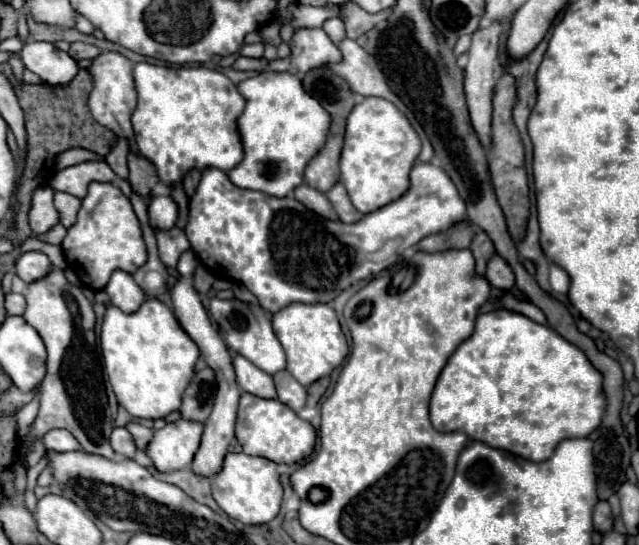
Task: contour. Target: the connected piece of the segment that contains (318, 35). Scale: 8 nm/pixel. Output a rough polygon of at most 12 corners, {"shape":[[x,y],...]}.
{"shape":[[299,29],[289,41],[293,67],[309,73],[343,59],[323,29]]}

